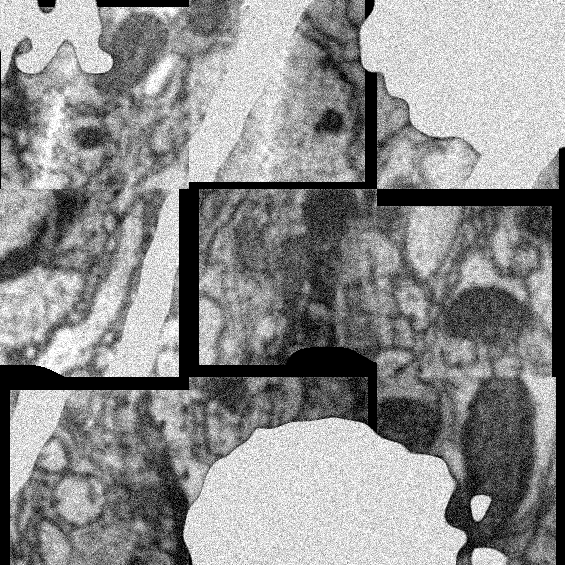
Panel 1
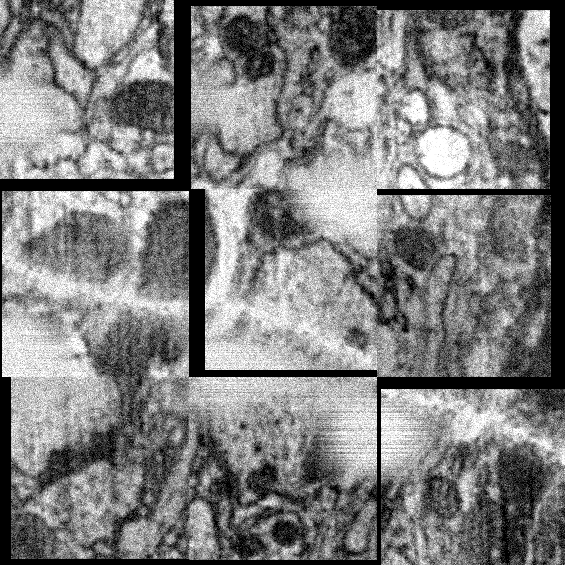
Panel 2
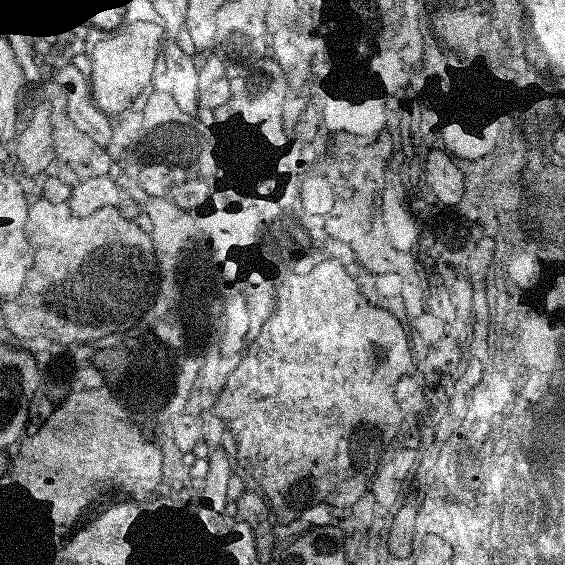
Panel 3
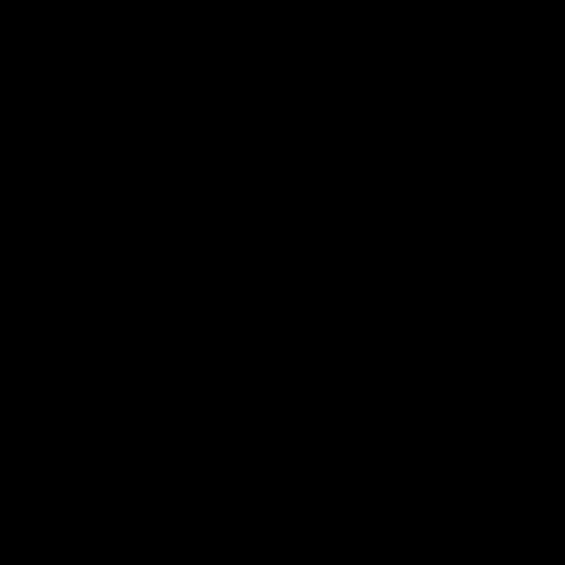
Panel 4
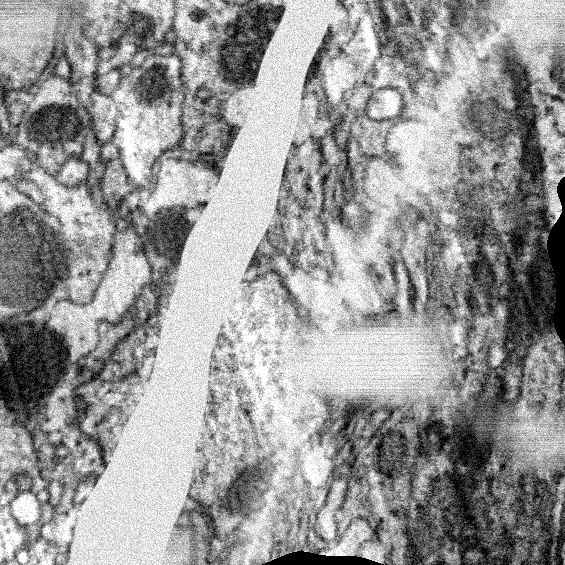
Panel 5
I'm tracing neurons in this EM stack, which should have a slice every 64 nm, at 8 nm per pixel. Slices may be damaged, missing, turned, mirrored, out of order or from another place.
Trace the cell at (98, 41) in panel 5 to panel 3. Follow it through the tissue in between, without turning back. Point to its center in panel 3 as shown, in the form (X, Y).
(205, 1)

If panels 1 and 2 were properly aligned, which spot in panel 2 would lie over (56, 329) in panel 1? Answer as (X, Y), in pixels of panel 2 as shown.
(122, 523)

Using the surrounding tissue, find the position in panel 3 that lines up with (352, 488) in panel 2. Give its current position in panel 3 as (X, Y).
(389, 493)

